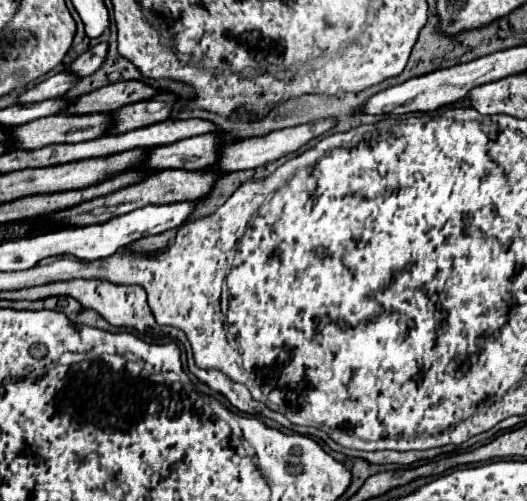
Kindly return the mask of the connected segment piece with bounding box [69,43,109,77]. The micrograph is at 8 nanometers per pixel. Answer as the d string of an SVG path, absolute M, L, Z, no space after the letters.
M97 43L95 47L91 47L89 51L85 51L81 57L77 57L73 63L71 63L71 71L79 77L87 77L87 75L93 75L107 59L107 49L109 45L107 43Z

